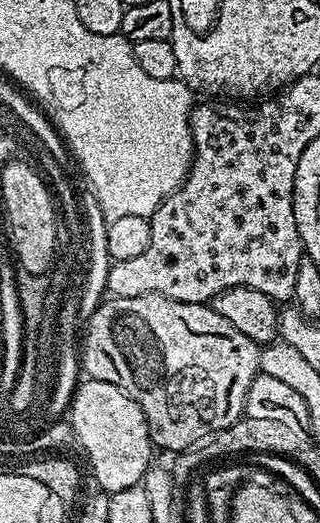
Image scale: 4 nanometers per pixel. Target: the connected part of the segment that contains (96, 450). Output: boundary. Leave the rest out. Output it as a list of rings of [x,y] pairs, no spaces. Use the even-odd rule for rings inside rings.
[[[87,378],[75,389],[69,407],[70,416],[70,433],[79,446],[83,445],[100,491],[112,495],[142,483],[153,462],[153,443],[141,408],[128,394],[105,380]]]

